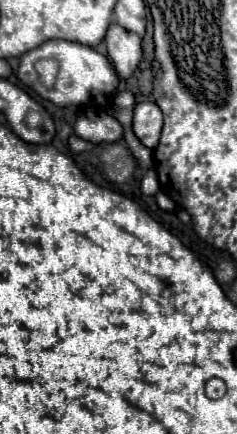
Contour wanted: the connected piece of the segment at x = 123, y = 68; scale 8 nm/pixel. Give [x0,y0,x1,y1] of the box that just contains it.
[106,23,142,79]

